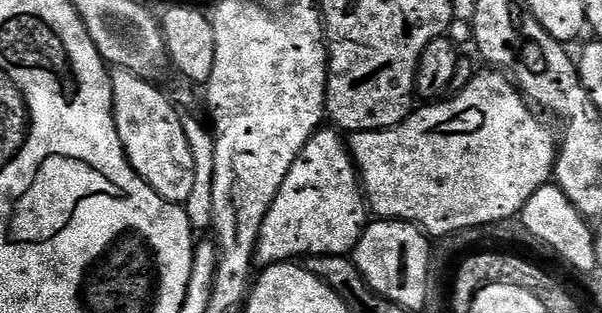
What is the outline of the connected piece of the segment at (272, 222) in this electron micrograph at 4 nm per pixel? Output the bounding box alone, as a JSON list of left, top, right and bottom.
[255,131,369,265]

